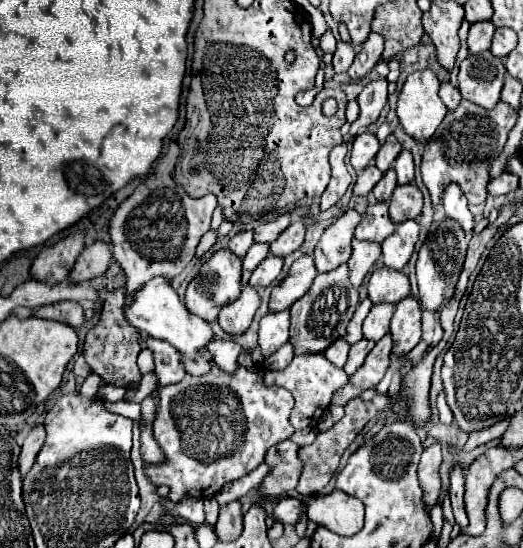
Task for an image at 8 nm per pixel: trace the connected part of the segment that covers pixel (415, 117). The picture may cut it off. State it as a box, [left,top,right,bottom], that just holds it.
[397,69,447,143]

